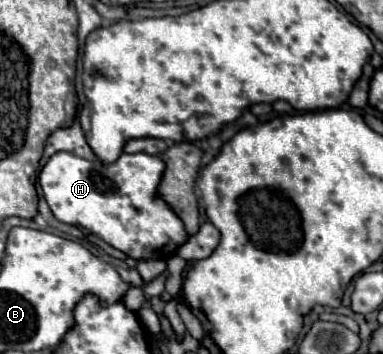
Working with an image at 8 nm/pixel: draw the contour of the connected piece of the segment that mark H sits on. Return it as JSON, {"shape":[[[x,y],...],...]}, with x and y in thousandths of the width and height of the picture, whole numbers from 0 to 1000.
{"shape":[[[151,427],[110,472],[99,517],[151,624],[214,636],[355,737],[439,732],[491,681],[491,658],[470,613],[413,556],[423,489],[428,455],[413,438],[319,432],[308,455],[282,466],[256,449],[225,455],[193,432]]]}

